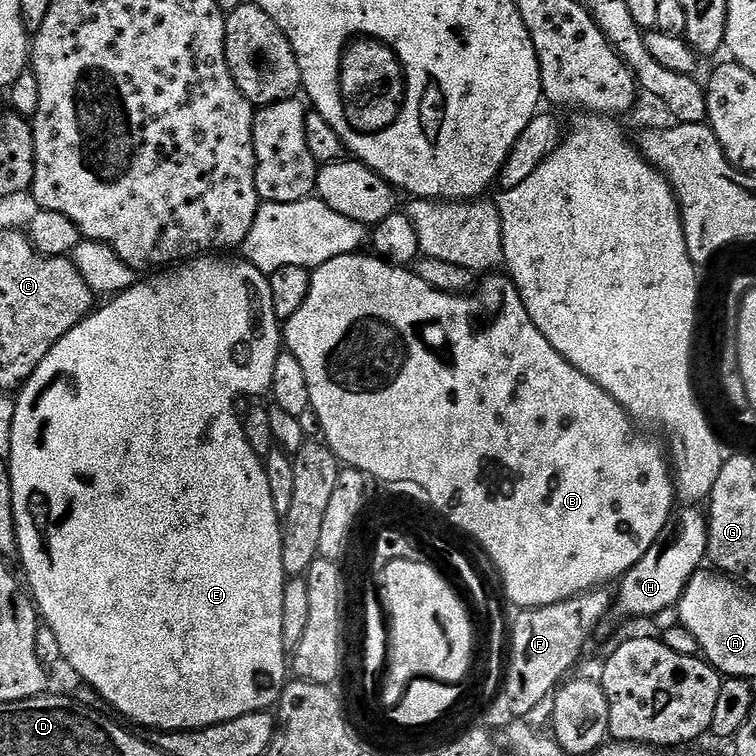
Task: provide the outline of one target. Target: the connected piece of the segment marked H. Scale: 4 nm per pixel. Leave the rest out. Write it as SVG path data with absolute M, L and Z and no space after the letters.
M680 506L666 522L662 534L646 554L618 581L614 608L624 616L656 616L667 608L675 609L690 578L701 571L708 554L708 517L700 506Z

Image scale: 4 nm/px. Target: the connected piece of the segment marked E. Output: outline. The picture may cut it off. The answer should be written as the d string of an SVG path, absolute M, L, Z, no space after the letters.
M201 254L191 260L177 263L157 271L149 280L137 279L132 287L119 293L104 305L97 307L63 336L56 345L42 358L42 362L34 370L34 374L19 389L15 397L13 433L10 434L10 454L6 457L8 473L12 479L12 501L14 502L14 526L16 527L16 551L18 561L24 567L23 579L43 623L54 630L54 638L58 638L58 646L63 663L69 664L87 687L96 691L105 705L117 708L125 721L133 720L147 730L158 732L181 732L214 726L218 722L230 722L230 718L242 718L242 714L250 714L268 710L280 699L280 691L284 689L286 677L290 672L290 656L284 647L282 638L282 594L286 573L282 566L282 518L278 510L274 510L274 498L270 498L270 482L266 482L266 470L261 457L246 442L246 434L241 417L236 417L236 399L239 396L256 396L259 392L267 393L272 387L274 378L274 362L278 362L282 351L282 324L274 314L274 298L270 294L268 276L257 270L255 266L243 258L227 260L224 254Z

